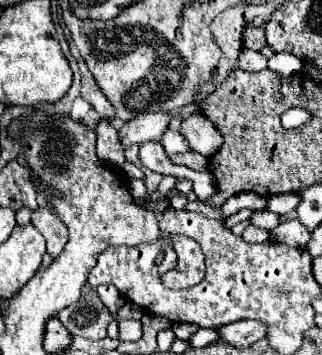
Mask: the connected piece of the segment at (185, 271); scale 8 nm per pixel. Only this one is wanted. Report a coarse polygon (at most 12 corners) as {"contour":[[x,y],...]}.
{"contour":[[170,234],[181,268],[164,274],[164,286],[185,289],[205,275],[199,244]]}

